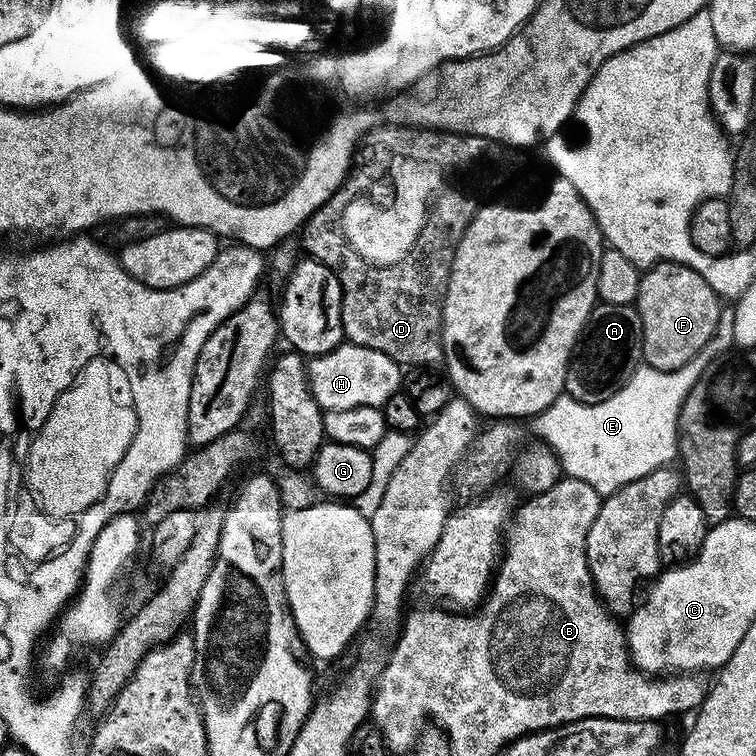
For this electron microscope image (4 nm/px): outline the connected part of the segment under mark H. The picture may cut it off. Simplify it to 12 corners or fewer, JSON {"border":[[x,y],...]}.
{"border":[[357,344],[307,365],[324,412],[383,409],[401,365]]}

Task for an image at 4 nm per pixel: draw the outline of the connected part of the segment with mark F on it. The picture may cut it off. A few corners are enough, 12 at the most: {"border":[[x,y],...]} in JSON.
{"border":[[686,265],[640,277],[643,363],[685,366],[720,324],[717,296]]}

